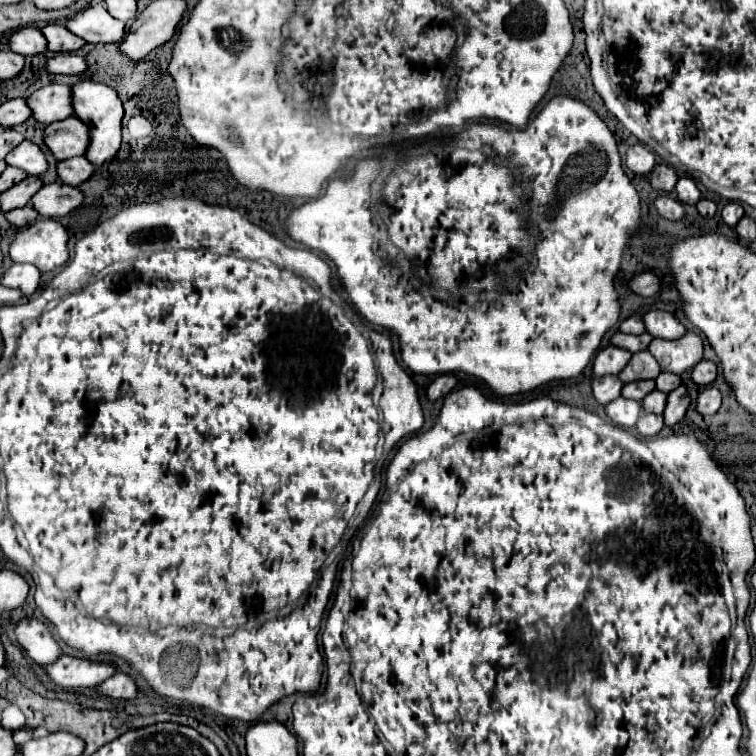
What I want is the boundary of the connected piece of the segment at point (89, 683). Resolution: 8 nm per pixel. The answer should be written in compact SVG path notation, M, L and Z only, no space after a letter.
M61 655L55 663L49 663L43 669L49 681L65 691L91 689L115 673L115 667L109 663L93 663L69 655Z

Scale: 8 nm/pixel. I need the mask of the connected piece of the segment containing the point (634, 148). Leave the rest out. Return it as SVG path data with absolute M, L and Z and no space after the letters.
M637 143L637 145L631 145L627 149L625 163L635 173L649 173L653 169L653 165L655 165L655 155L645 145Z

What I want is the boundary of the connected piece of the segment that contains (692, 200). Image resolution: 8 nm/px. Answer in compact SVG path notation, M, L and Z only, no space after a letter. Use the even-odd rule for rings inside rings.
M681 177L675 185L675 191L679 195L679 201L687 203L687 205L695 205L701 199L701 191L691 177Z

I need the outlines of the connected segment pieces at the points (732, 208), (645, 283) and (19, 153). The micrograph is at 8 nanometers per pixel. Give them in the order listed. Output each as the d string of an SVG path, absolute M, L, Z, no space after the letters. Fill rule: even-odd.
M731 201L731 203L727 203L727 205L723 207L721 217L723 217L723 221L725 221L729 227L735 227L737 221L743 217L743 207L741 207L739 203Z
M635 273L629 281L629 289L641 297L653 297L661 291L661 281L653 273Z
M23 141L15 149L11 149L5 157L5 163L23 169L27 175L43 175L47 171L45 153L31 141Z

